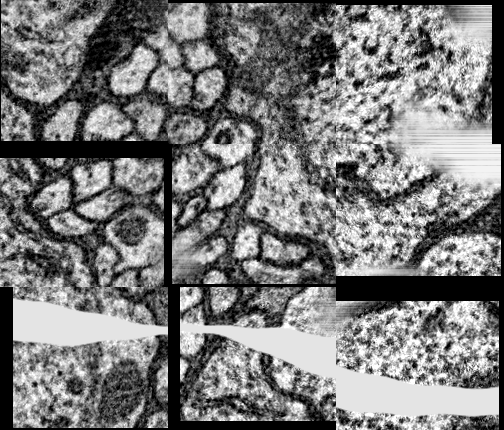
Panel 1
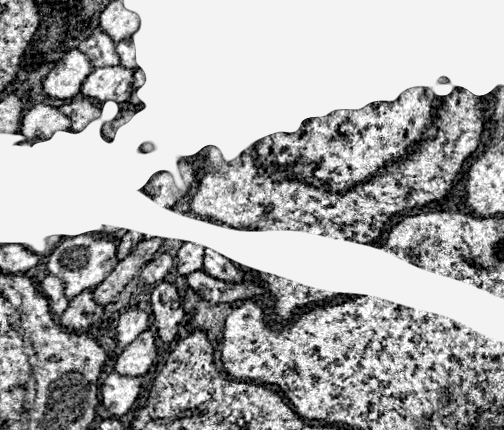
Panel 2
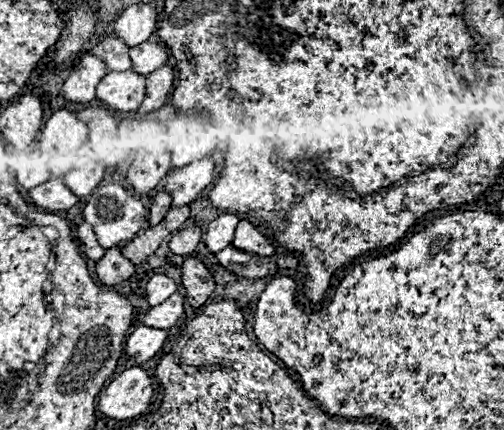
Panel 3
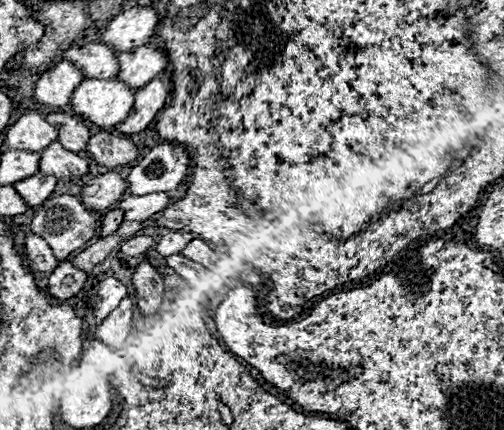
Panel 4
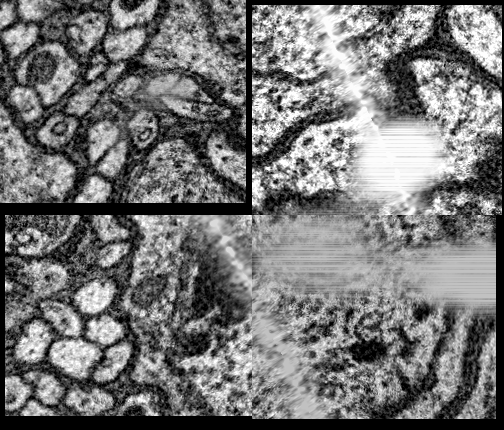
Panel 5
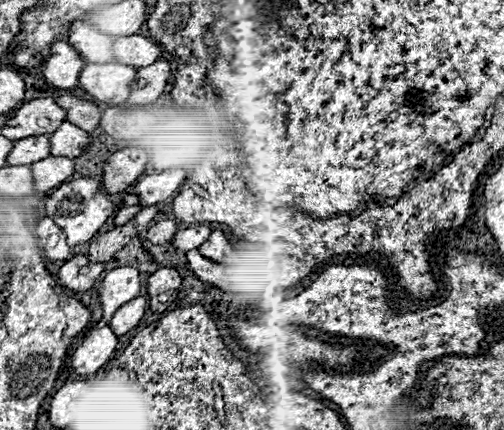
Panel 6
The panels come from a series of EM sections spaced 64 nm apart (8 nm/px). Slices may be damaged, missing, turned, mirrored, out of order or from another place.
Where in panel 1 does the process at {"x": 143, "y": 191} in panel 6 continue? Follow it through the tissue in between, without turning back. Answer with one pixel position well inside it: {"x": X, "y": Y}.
{"x": 227, "y": 188}

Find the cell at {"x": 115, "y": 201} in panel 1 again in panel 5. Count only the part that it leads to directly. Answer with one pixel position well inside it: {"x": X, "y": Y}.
{"x": 19, "y": 39}

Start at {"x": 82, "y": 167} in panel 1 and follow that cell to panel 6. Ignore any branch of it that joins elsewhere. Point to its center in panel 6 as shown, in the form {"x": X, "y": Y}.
{"x": 27, "y": 152}

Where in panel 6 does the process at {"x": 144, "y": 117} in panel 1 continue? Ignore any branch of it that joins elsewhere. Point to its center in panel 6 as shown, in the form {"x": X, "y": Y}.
{"x": 84, "y": 114}

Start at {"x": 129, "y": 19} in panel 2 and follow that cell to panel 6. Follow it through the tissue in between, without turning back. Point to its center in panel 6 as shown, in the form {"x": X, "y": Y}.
{"x": 127, "y": 17}

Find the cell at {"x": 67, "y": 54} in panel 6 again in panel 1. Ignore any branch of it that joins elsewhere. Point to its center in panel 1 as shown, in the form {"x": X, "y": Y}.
{"x": 130, "y": 77}

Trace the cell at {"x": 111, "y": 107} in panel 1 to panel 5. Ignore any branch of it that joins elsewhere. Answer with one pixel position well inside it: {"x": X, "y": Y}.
{"x": 9, "y": 393}

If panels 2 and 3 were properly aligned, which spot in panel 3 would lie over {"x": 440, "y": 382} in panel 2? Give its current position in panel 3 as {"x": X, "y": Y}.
{"x": 463, "y": 354}

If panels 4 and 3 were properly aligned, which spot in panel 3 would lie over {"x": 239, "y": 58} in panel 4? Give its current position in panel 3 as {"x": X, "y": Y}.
{"x": 240, "y": 50}

